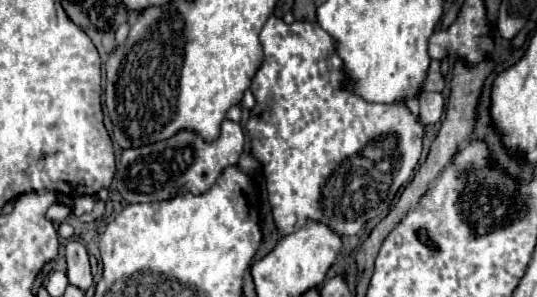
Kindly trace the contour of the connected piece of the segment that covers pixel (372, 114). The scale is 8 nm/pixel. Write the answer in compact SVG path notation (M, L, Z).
M269 17L261 31L263 63L251 79L255 107L245 125L251 139L251 155L263 165L273 221L279 235L289 235L307 221L327 225L337 235L355 235L367 221L389 211L397 191L409 183L423 147L423 125L405 105L371 105L353 93L335 89L335 69L343 69L335 57L331 37L317 23L295 21L287 25Z

